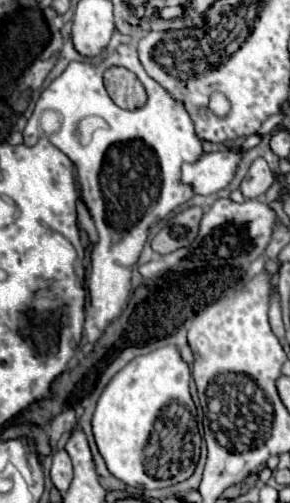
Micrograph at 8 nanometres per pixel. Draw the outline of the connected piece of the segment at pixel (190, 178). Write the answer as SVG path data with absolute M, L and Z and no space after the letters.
M215 151L201 155L195 163L185 163L181 183L191 185L197 195L213 195L225 189L237 169L241 155L237 151Z

